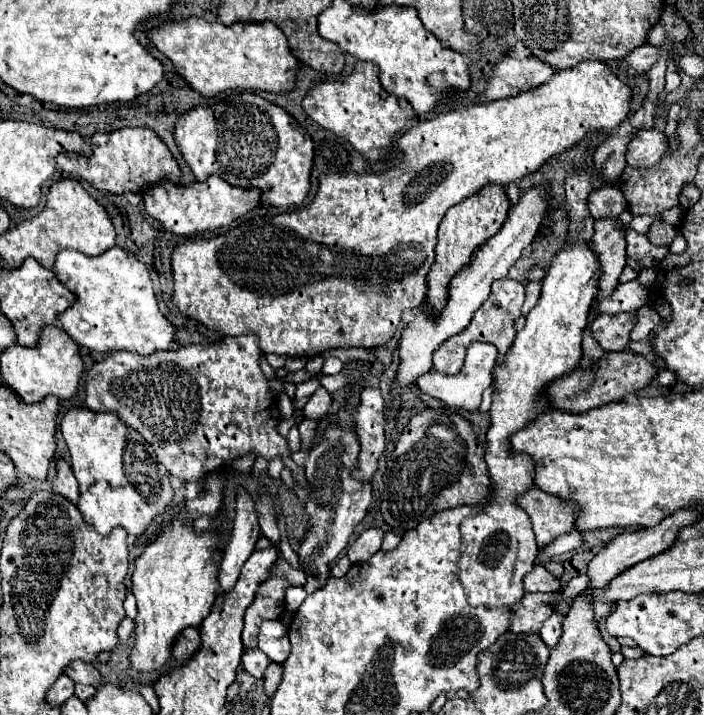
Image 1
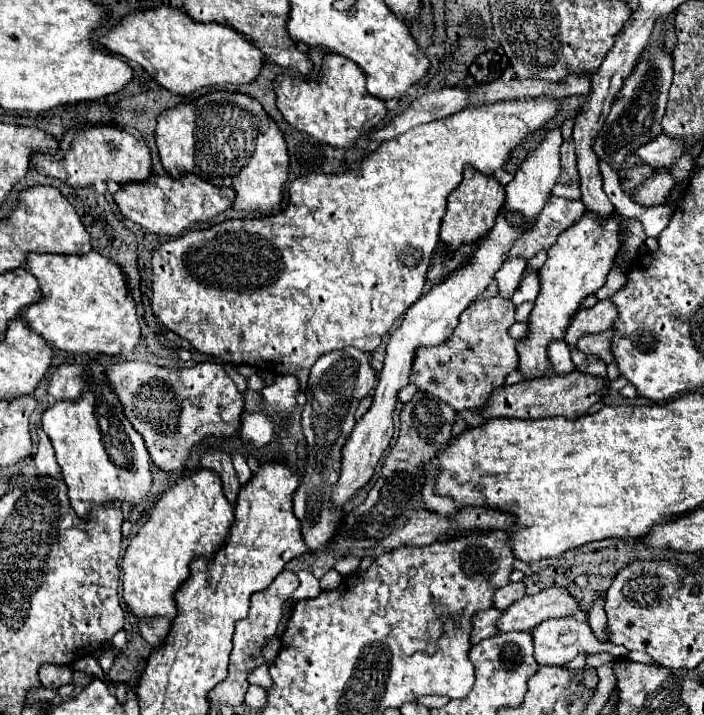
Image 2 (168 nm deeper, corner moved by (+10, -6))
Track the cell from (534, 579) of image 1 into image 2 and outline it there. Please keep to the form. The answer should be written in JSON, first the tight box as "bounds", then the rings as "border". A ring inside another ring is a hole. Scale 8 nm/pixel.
{"bounds":[493,581,525,611],"border":[[[519,581],[519,583],[509,583],[509,585],[501,587],[501,589],[497,589],[493,607],[499,609],[499,611],[505,611],[511,603],[515,603],[515,601],[521,599],[521,597],[525,597],[525,583],[523,583],[523,581]]]}

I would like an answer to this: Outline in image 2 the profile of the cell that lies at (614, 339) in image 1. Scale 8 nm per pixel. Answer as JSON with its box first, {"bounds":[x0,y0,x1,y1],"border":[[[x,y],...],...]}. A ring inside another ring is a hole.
{"bounds":[571,347,607,377],"border":[[[573,347],[571,349],[571,361],[575,365],[575,371],[579,371],[579,373],[589,373],[589,375],[595,375],[595,377],[605,377],[607,365],[597,355],[583,355],[577,347]]]}

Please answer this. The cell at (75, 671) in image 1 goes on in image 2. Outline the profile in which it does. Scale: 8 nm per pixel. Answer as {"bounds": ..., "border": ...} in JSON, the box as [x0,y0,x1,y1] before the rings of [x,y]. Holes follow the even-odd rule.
{"bounds":[39,663,73,689],"border":[[[49,663],[49,665],[41,665],[41,669],[39,669],[39,681],[47,689],[59,689],[61,685],[71,683],[71,675],[73,675],[73,671],[67,665],[63,667],[63,665]]]}

